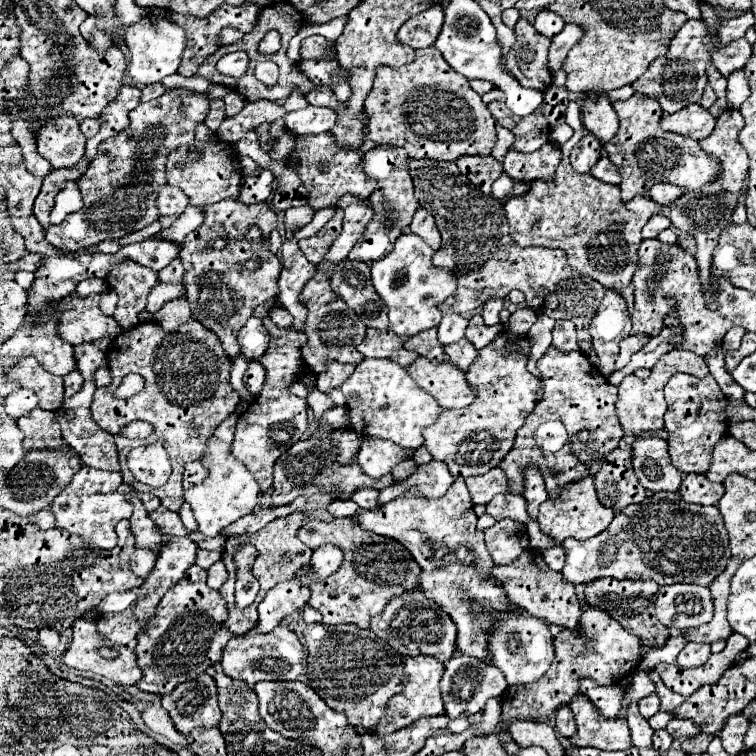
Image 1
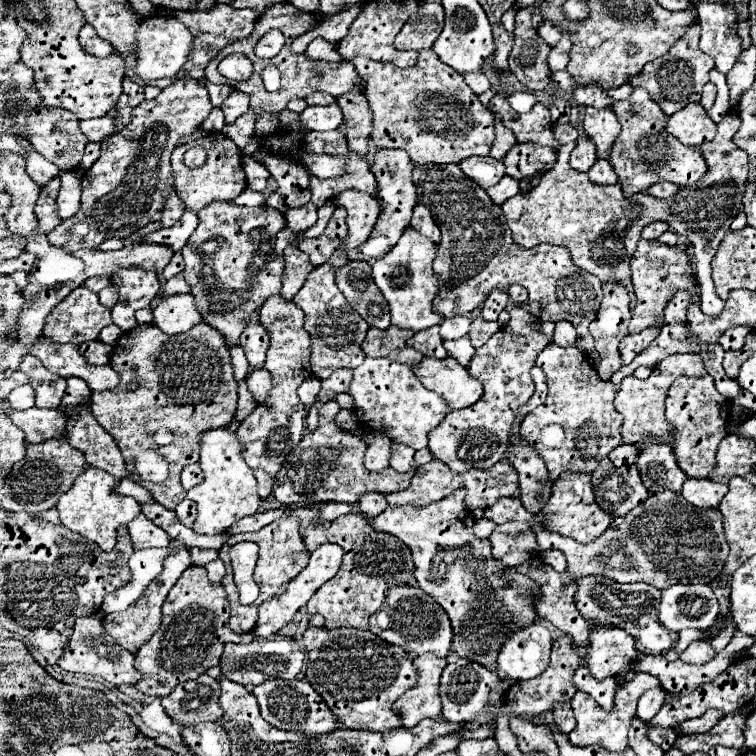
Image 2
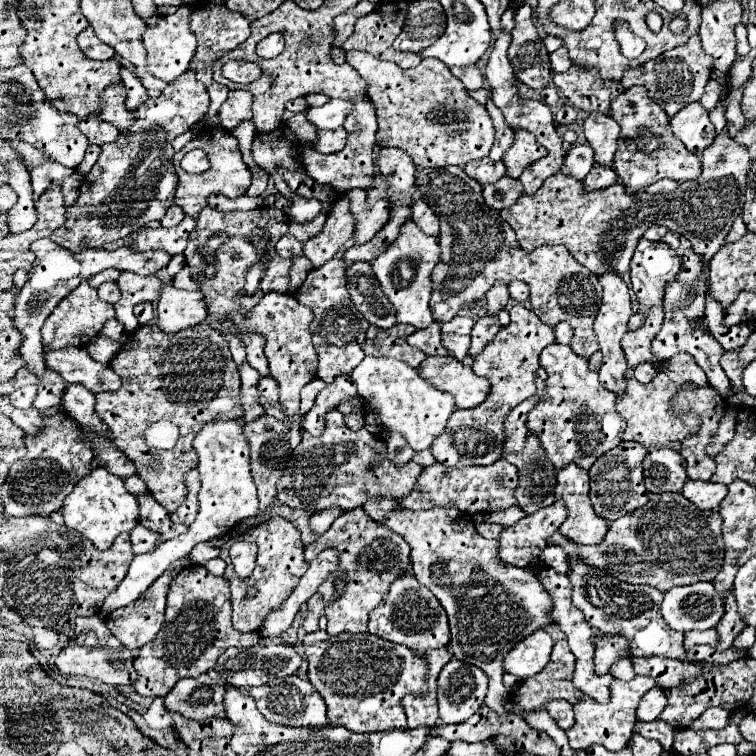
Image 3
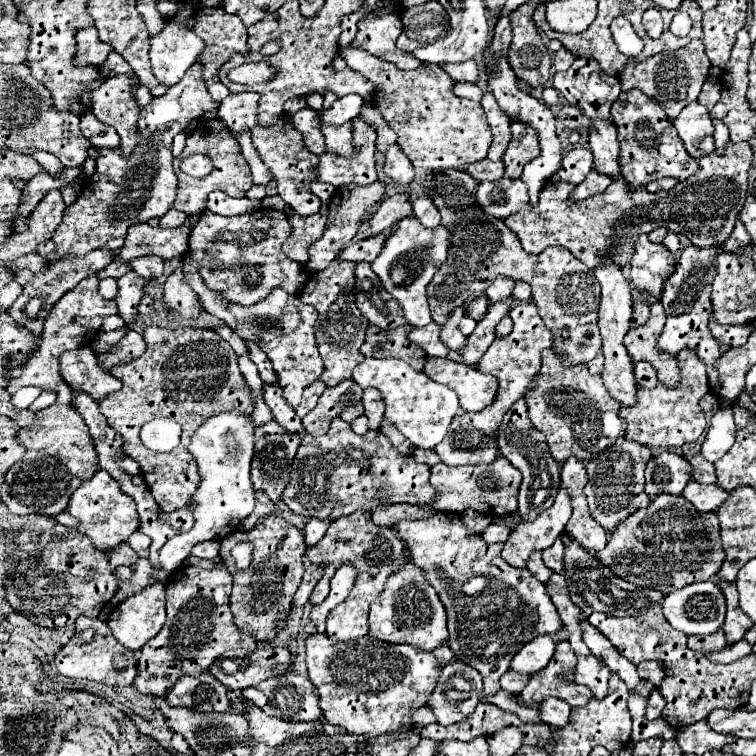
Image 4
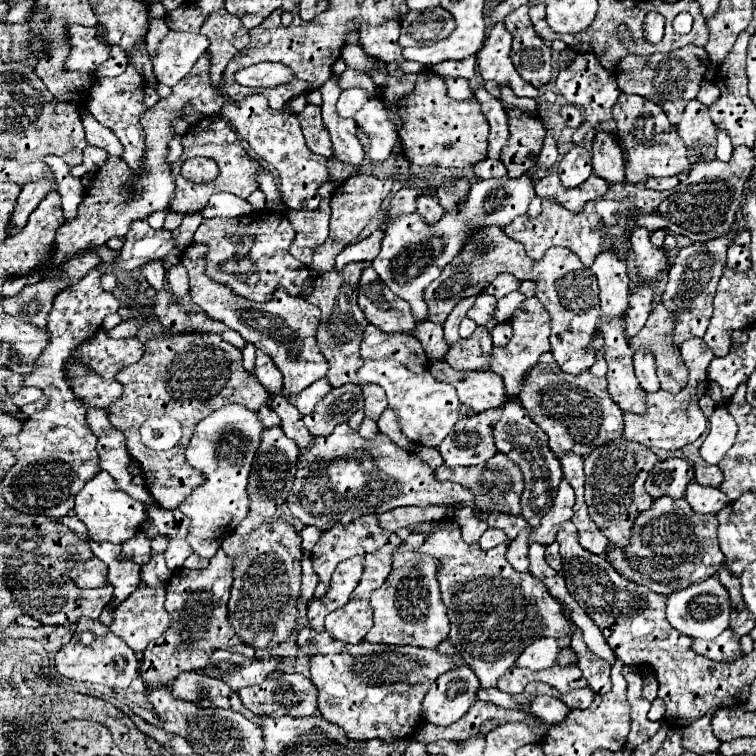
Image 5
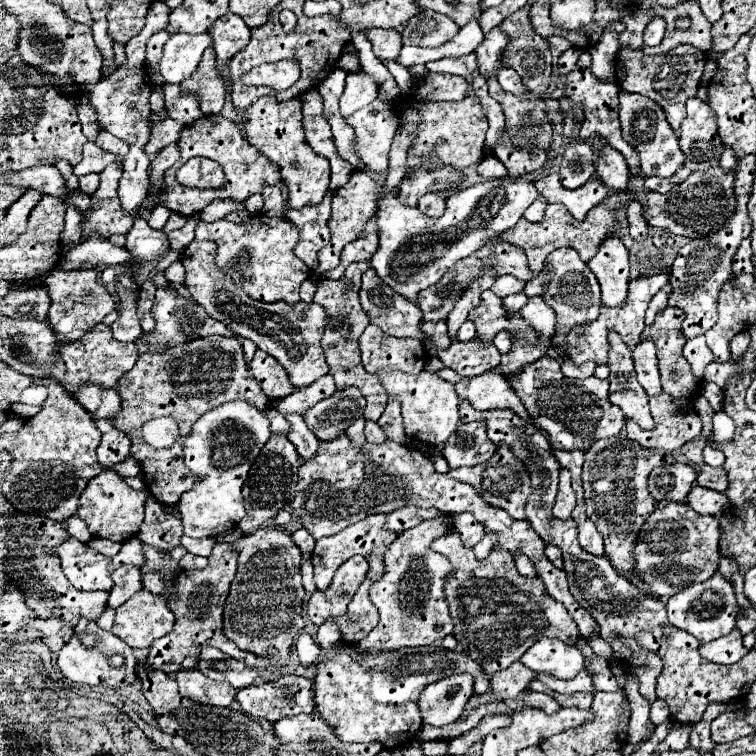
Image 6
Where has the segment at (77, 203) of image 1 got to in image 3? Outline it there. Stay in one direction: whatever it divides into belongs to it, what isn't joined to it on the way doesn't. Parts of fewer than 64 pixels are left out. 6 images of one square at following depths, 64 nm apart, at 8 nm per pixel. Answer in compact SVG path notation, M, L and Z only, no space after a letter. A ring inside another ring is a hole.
M78 172L72 174L72 176L68 176L68 180L64 180L64 184L62 184L62 194L64 194L64 202L66 202L66 206L70 206L70 204L76 202L80 182L82 182L82 176L80 176Z

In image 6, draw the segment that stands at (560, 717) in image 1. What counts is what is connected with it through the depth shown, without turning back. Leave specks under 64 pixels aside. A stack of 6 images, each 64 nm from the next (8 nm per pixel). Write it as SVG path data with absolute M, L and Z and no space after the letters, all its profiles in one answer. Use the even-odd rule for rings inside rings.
M526 690L526 692L524 692L524 696L522 696L522 700L524 700L524 704L526 704L526 706L540 708L540 710L544 710L544 712L556 712L556 710L560 708L560 706L558 706L558 702L556 702L552 696L542 694L542 692Z

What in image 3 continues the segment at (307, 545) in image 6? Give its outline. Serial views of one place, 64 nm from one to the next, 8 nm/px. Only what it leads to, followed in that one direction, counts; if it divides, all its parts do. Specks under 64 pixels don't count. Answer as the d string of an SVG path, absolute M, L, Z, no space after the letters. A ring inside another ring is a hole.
M332 508L332 512L316 512L316 514L312 514L310 516L310 522L308 522L308 526L310 526L310 530L316 534L316 536L320 536L320 534L324 534L328 528L330 528L330 524L340 516L342 512L336 512L336 508Z

